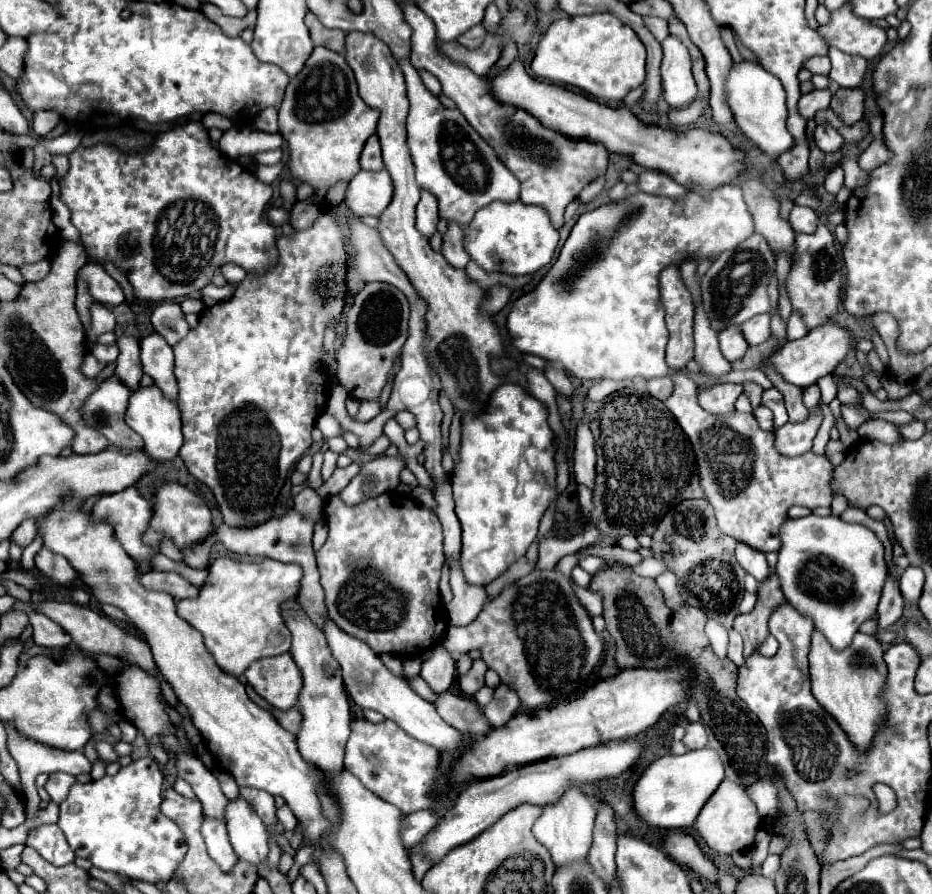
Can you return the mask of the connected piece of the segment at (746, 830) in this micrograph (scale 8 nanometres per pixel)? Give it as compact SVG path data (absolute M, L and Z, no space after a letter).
M727 778L717 788L717 794L713 794L713 798L709 798L709 802L703 806L703 810L695 822L705 844L719 854L749 850L755 842L755 834L759 830L759 824L761 824L761 816L753 804L753 800L747 794L747 788L741 784L735 784Z

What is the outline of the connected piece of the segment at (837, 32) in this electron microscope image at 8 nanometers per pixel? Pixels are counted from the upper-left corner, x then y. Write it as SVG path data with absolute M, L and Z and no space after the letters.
M849 2L831 12L829 24L819 26L819 34L827 46L867 60L877 58L887 42L885 30L881 26L873 26L867 18L855 16Z

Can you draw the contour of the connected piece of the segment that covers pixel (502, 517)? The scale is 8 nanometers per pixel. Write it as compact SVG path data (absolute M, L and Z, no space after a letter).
M517 384L499 386L491 396L487 412L479 418L463 416L459 466L453 472L453 500L457 518L463 528L461 566L467 584L487 586L499 578L515 560L519 560L537 538L539 520L555 496L557 478L553 444L555 436L547 424L547 416L547 408Z

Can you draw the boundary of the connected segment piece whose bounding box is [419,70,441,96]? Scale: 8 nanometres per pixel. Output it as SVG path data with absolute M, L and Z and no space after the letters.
M421 70L419 72L421 74L421 78L423 78L423 82L425 82L425 86L435 94L435 96L439 96L441 94L441 82L433 76L433 74L429 74L429 72L425 70Z

